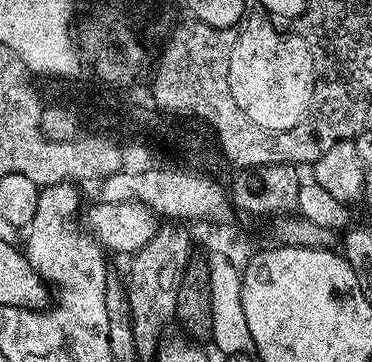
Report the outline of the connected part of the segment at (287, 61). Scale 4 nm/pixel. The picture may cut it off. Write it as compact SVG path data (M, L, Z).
M250 18L238 35L236 32L229 48L227 79L231 97L264 131L289 130L299 125L313 96L313 81L307 77L307 41L299 33L280 31L275 24L269 19L254 23Z

